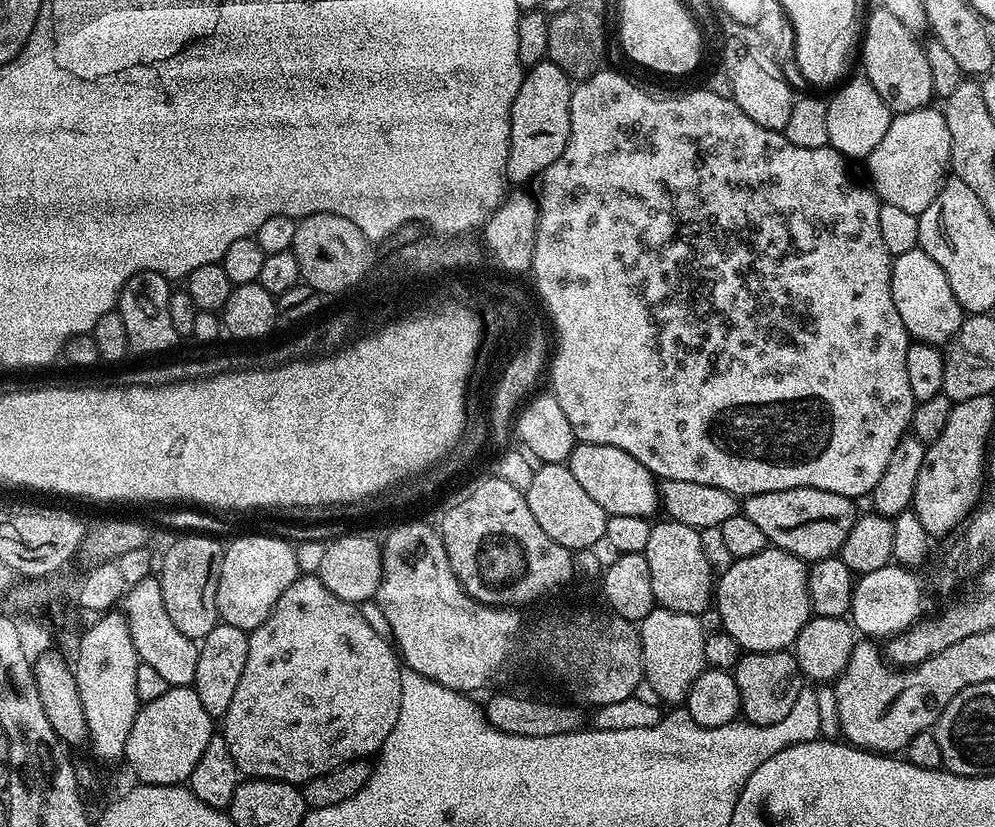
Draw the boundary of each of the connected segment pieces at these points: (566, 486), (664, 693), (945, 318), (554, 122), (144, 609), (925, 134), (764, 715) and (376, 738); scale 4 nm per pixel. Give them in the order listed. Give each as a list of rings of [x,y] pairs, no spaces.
[[[540,464],[533,471],[530,486],[526,491],[530,514],[534,514],[538,526],[558,542],[558,546],[569,550],[592,550],[603,541],[606,534],[608,513],[586,494],[586,489],[578,483],[578,478],[563,464]]]
[[[659,606],[652,609],[646,618],[639,621],[638,631],[642,646],[644,679],[654,687],[661,702],[668,706],[680,706],[688,699],[690,686],[705,670],[704,638],[706,628],[700,625],[700,616],[691,616]]]
[[[919,246],[893,259],[890,290],[894,306],[898,306],[898,314],[902,317],[902,326],[906,326],[913,341],[947,345],[965,320],[966,313],[958,298],[954,298],[954,290],[950,290],[950,282],[946,282],[942,266],[938,266],[938,262],[934,262],[934,258],[930,258],[930,254],[923,252]]]
[[[545,58],[541,64],[527,69],[524,81],[518,90],[518,98],[514,98],[514,106],[510,110],[510,150],[508,151],[507,179],[524,186],[527,180],[535,181],[566,150],[570,138],[570,102],[574,81],[568,77],[552,61]]]
[[[155,575],[144,576],[136,585],[133,583],[123,596],[122,611],[130,626],[130,638],[139,663],[152,667],[162,678],[166,678],[169,686],[191,685],[198,670],[200,649],[180,633],[174,622],[170,622],[166,602],[162,602],[159,579]]]
[[[936,106],[895,113],[886,138],[882,138],[866,158],[868,176],[872,179],[870,187],[877,197],[918,217],[940,193],[951,163],[950,130],[943,111]]]
[[[791,651],[783,652],[744,652],[734,669],[740,710],[743,719],[758,726],[774,726],[774,722],[782,722],[786,714],[790,714],[794,702],[798,702],[798,694],[805,687],[806,680],[799,664]]]
[[[316,574],[297,576],[296,581],[284,591],[282,598],[278,598],[278,602],[266,618],[266,622],[262,622],[256,629],[248,633],[246,666],[242,666],[242,678],[238,678],[238,690],[234,690],[234,698],[230,702],[226,714],[222,717],[222,724],[224,724],[222,735],[238,772],[248,778],[283,780],[285,784],[302,786],[318,774],[326,774],[351,760],[371,757],[371,752],[372,755],[379,753],[386,738],[390,738],[390,730],[394,730],[394,722],[398,722],[398,710],[402,710],[401,671],[401,657],[397,655],[393,645],[385,637],[378,635],[366,623],[366,618],[362,618],[357,605],[338,598],[338,594],[331,593]]]

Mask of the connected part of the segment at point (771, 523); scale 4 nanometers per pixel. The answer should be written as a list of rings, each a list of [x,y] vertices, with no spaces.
[[[791,488],[790,490],[774,490],[766,494],[743,497],[742,515],[750,518],[750,522],[759,526],[762,534],[766,534],[771,547],[789,552],[791,556],[796,556],[799,560],[811,562],[839,553],[842,542],[846,542],[846,534],[850,534],[858,515],[858,509],[852,504],[855,504],[853,497],[834,494],[830,490]]]

